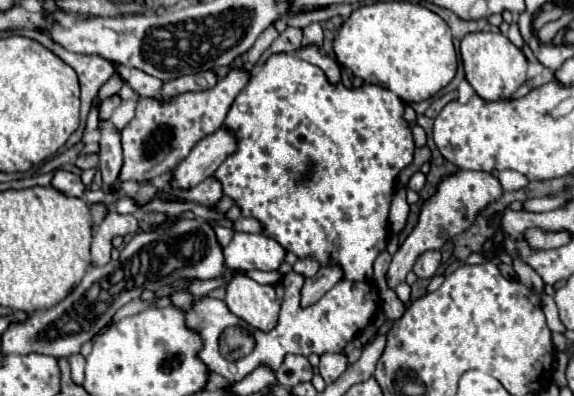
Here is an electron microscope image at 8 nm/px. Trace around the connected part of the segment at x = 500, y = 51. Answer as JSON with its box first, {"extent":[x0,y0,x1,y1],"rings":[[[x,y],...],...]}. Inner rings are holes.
{"extent":[460,33,528,101],"rings":[[[468,33],[468,37],[460,43],[460,57],[468,83],[486,101],[508,99],[526,81],[528,61],[524,53],[502,33]]]}

